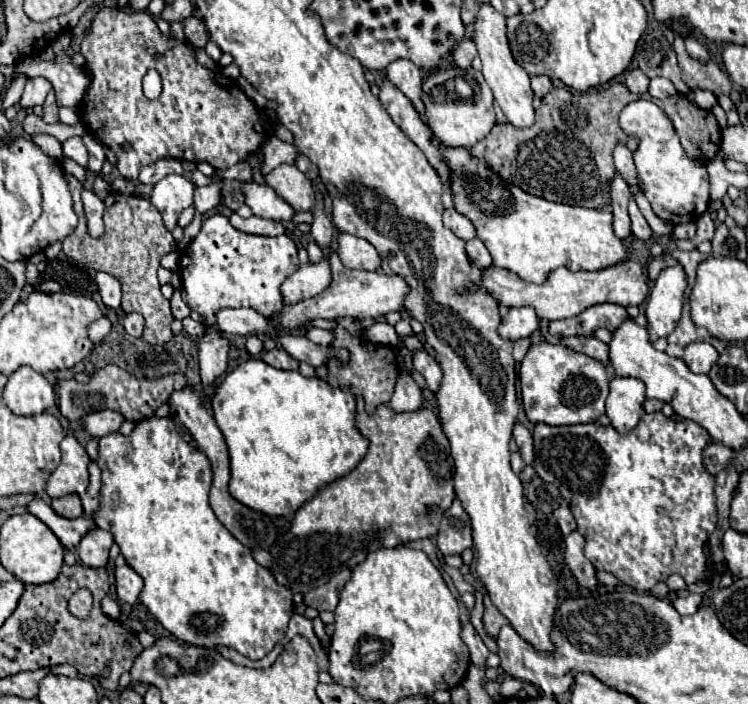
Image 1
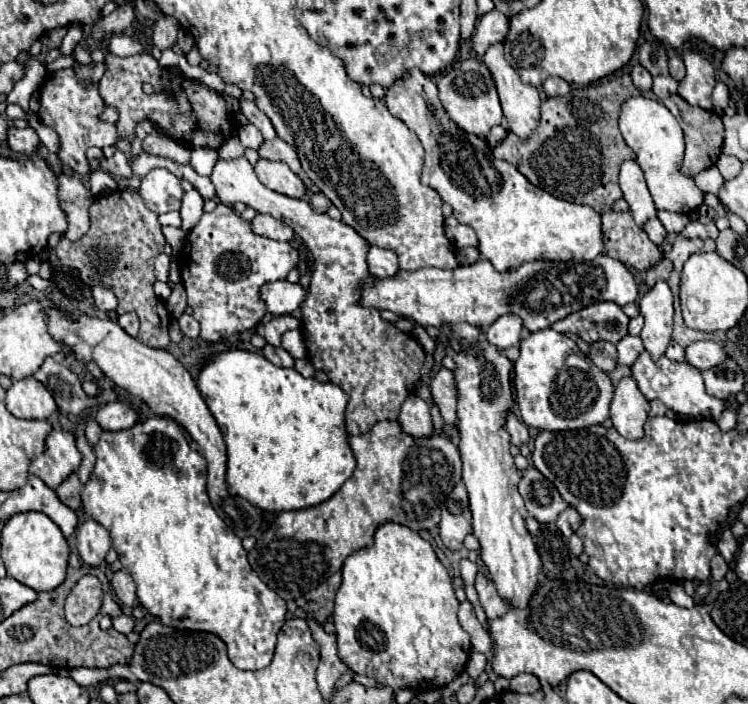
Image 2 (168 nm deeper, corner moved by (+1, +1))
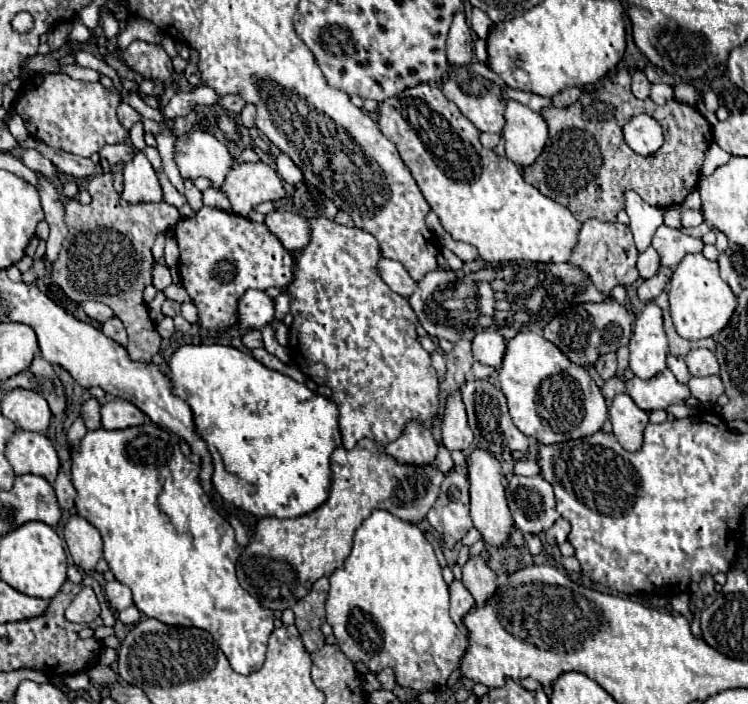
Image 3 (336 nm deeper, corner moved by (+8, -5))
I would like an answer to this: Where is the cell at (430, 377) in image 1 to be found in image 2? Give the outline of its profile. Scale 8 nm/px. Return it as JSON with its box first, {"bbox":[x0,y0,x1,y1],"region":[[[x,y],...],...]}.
{"bbox":[431,367,457,427],"region":[[[441,367],[433,379],[431,379],[431,393],[433,399],[445,419],[447,425],[457,427],[457,413],[455,413],[455,405],[457,405],[457,389],[455,389],[455,373]]]}

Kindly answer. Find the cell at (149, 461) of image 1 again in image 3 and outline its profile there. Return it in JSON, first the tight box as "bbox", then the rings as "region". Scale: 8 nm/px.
{"bbox":[72,423,274,675],"region":[[[154,423],[122,431],[106,431],[102,427],[88,431],[80,443],[80,451],[72,453],[72,483],[78,493],[76,511],[100,531],[104,559],[114,577],[132,589],[134,605],[146,617],[154,617],[166,625],[208,631],[228,657],[232,669],[240,675],[250,675],[264,663],[266,643],[274,629],[274,613],[240,587],[236,579],[240,547],[234,539],[234,529],[216,513],[200,487],[198,475],[200,465],[182,455],[178,437]]]}

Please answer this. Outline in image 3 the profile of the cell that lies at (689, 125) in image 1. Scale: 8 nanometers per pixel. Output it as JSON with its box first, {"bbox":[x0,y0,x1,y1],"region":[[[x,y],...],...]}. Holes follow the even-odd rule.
{"bbox":[524,69,714,223],"region":[[[618,69],[610,77],[602,79],[594,89],[584,89],[580,99],[576,103],[572,103],[570,107],[562,107],[562,109],[544,107],[540,111],[540,115],[548,123],[548,141],[546,141],[546,147],[542,149],[540,157],[532,165],[524,167],[524,181],[534,185],[542,195],[550,197],[552,201],[568,207],[576,215],[576,219],[580,219],[580,223],[584,223],[592,217],[600,219],[600,221],[616,221],[616,213],[620,209],[624,209],[622,193],[626,189],[636,191],[646,203],[650,203],[654,207],[666,209],[670,205],[682,203],[684,197],[696,187],[696,183],[700,179],[704,155],[714,137],[710,123],[690,105],[678,103],[678,109],[674,109],[674,105],[670,105],[670,103],[660,107],[650,99],[646,99],[646,101],[636,99],[630,91],[628,69]],[[634,113],[648,113],[662,125],[666,141],[664,141],[664,147],[656,155],[650,155],[650,157],[636,155],[624,143],[622,125]]]}

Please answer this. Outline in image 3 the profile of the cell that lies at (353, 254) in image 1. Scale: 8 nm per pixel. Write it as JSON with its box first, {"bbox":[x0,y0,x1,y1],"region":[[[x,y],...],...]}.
{"bbox":[378,257,416,297],"region":[[[382,257],[382,259],[378,261],[378,273],[380,273],[382,281],[384,281],[394,293],[398,293],[398,295],[402,295],[402,297],[408,297],[408,295],[414,291],[414,287],[416,287],[416,283],[410,279],[408,271],[404,271],[402,263],[398,263],[398,261],[384,259],[384,257]]]}

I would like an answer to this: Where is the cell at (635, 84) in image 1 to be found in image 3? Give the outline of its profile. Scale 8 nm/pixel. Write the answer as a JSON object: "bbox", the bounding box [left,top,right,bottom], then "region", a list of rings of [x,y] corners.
{"bbox":[632,71,650,99],"region":[[[634,71],[632,73],[632,93],[634,97],[638,99],[648,99],[648,93],[650,93],[650,81],[646,79],[646,75],[642,71]]]}

